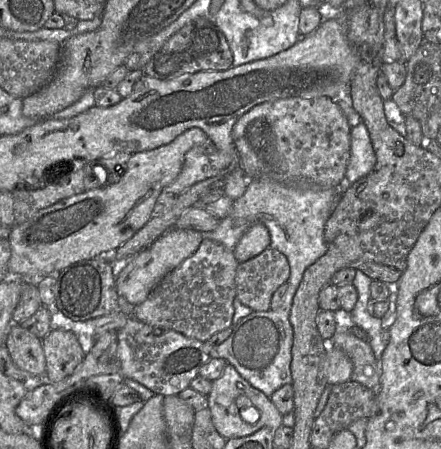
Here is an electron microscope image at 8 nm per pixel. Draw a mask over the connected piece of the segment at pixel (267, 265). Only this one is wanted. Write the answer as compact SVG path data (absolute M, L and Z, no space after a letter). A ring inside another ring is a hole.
M266 248L257 256L239 263L236 269L236 298L255 311L267 311L270 309L274 292L290 277L290 265L286 256L279 250Z

